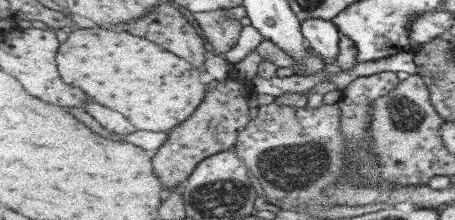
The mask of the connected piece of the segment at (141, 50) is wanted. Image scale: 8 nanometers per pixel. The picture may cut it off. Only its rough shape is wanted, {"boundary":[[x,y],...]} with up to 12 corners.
{"boundary":[[73,29],[66,83],[167,132],[209,89],[204,70],[149,39]]}

